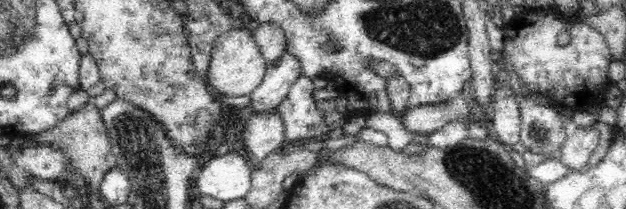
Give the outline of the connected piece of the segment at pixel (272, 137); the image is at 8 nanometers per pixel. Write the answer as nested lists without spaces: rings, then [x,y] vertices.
[[[278,110],[253,113],[243,132],[244,146],[249,154],[249,167],[255,170],[262,160],[285,143],[285,123]]]

